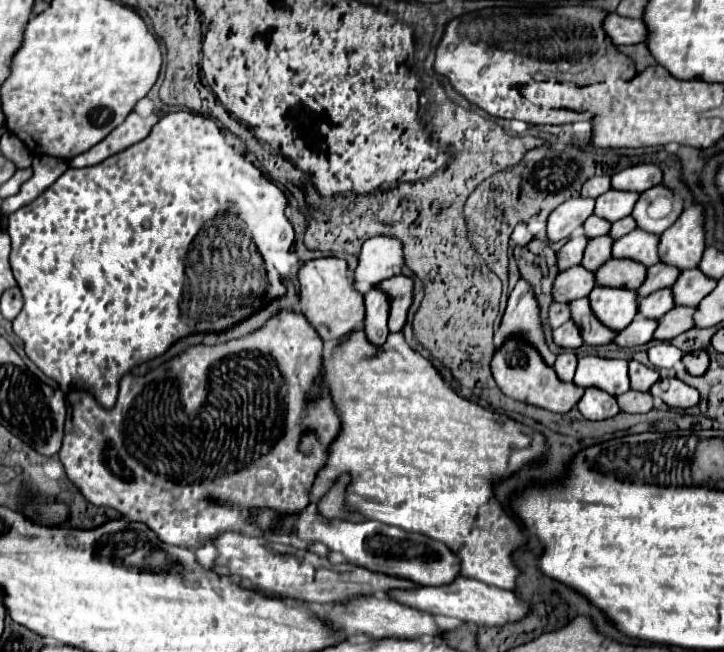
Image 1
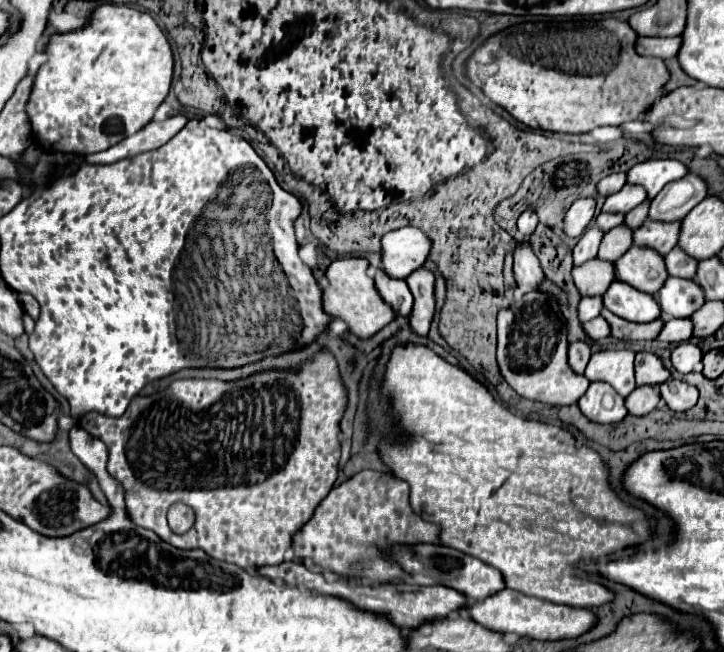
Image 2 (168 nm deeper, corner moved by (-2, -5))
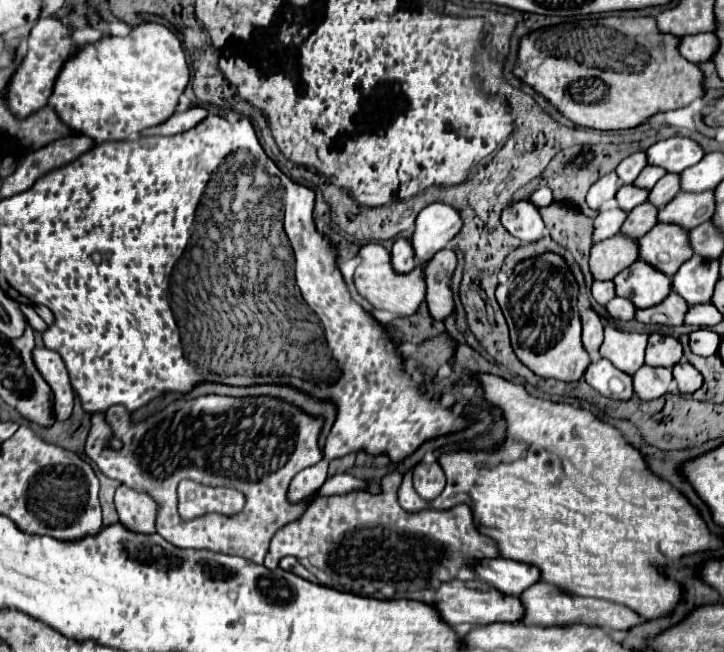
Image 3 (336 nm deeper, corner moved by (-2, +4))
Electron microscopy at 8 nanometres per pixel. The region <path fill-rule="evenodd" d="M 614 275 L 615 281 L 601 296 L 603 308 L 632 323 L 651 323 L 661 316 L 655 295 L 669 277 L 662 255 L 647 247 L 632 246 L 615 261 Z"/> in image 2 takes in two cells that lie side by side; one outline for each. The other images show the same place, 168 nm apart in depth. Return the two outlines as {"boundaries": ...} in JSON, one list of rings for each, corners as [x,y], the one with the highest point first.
{"boundaries":[[[[632,246],[614,263],[615,281],[629,284],[638,291],[655,296],[666,282],[665,260],[647,247]]],[[[613,281],[601,297],[603,308],[632,323],[651,323],[661,316],[655,296],[620,281]]]]}

